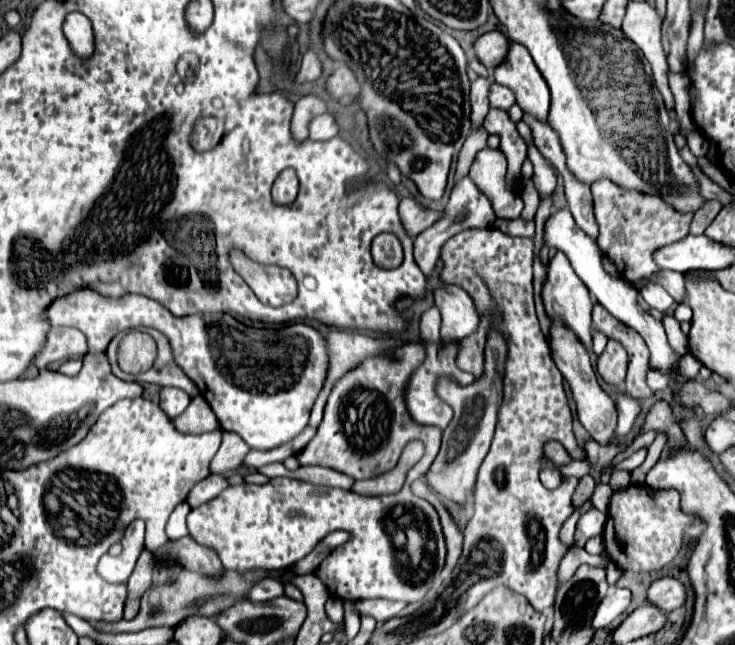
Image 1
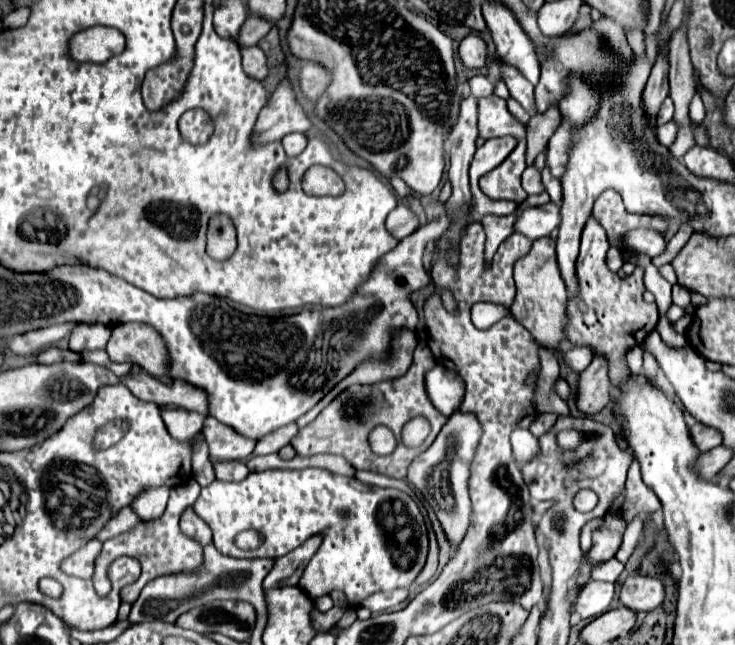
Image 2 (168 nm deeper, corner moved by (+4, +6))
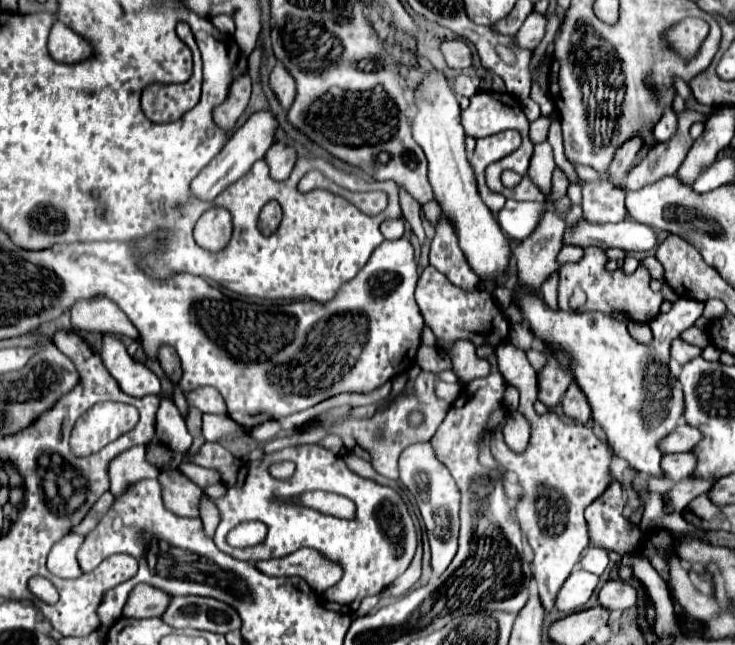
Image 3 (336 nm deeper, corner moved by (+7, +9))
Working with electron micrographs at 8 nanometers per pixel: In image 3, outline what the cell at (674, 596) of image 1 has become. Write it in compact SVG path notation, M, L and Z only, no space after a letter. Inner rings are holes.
M608 581L598 593L598 605L608 611L624 611L636 605L636 589L626 581Z

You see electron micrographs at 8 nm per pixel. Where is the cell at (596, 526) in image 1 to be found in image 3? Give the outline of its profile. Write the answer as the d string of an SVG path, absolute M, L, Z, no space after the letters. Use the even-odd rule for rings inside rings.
M504 341L496 349L496 359L500 373L508 385L514 385L520 391L520 413L524 413L532 423L530 445L522 455L512 453L500 431L494 431L490 437L490 449L494 459L508 471L518 475L522 487L522 497L516 505L516 517L520 529L526 531L526 539L534 551L534 579L538 583L540 599L546 611L554 607L554 599L572 567L580 559L582 549L588 547L588 525L584 521L584 509L604 493L610 485L610 455L608 445L594 434L594 422L585 424L566 423L554 411L546 415L536 415L532 403L536 393L536 371L526 359L526 353L514 347L510 341Z

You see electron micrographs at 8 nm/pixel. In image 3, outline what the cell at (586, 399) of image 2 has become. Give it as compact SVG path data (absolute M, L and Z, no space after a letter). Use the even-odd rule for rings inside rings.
M572 383L568 387L568 391L562 399L562 409L564 409L564 415L574 419L576 423L588 423L590 421L590 405L576 383Z

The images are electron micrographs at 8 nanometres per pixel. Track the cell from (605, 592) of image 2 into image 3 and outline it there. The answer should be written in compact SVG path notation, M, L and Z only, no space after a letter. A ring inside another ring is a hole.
M582 569L572 571L568 581L564 581L560 593L556 595L556 609L560 609L562 613L574 613L584 609L596 585L598 585L598 575Z

